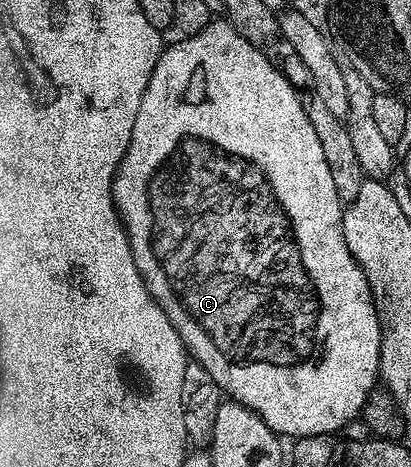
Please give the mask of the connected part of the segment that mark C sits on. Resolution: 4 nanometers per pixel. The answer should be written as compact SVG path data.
M211 21L200 33L179 38L177 40L179 43L174 43L171 47L169 44L156 61L156 69L152 69L152 77L148 81L148 89L144 89L144 101L140 101L140 113L136 117L136 125L132 125L132 141L120 161L118 171L114 174L114 204L122 217L122 223L126 226L126 235L130 238L132 253L142 274L142 280L148 285L154 300L160 304L164 313L172 321L176 333L180 333L189 358L195 363L204 365L204 369L208 369L208 373L212 373L212 381L216 381L216 385L220 385L223 393L231 400L242 403L256 412L279 437L294 435L293 438L299 440L313 435L333 435L349 428L350 424L361 416L362 406L368 401L370 394L376 390L376 384L380 379L378 366L382 349L382 322L378 319L378 309L374 304L374 294L368 283L368 277L364 277L360 265L354 260L344 241L344 229L342 228L344 204L336 193L336 184L332 181L332 169L328 169L324 149L320 146L320 137L316 137L316 129L312 129L312 121L306 112L303 96L298 96L297 89L274 68L275 60L271 56L256 45L252 45L252 41L244 38L229 21L221 22Z

